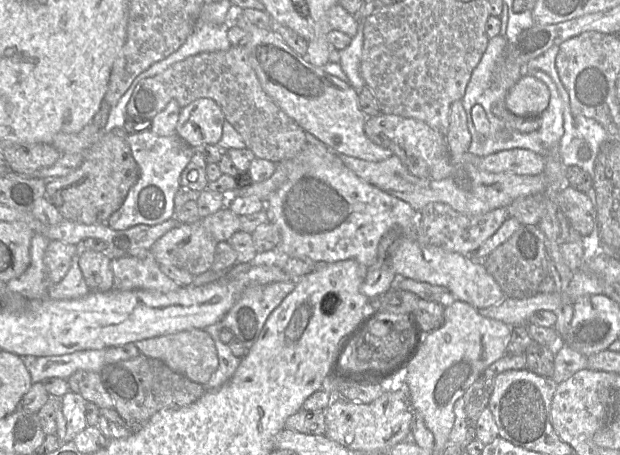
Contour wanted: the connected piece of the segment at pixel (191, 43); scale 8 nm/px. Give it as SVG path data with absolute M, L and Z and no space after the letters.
M198 20L194 32L187 38L186 42L174 53L165 59L152 64L147 70L138 75L133 85L138 85L143 79L153 77L166 70L172 64L182 61L189 56L203 52L226 51L231 48L228 40L229 25L213 25Z

